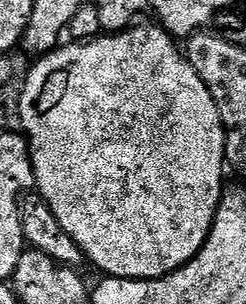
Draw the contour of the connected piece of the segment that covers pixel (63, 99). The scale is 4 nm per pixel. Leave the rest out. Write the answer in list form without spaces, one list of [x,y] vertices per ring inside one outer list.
[[[139,25],[130,28],[128,31],[120,31],[117,33],[106,33],[101,37],[94,38],[89,42],[71,42],[71,47],[67,45],[59,46],[57,51],[52,51],[48,55],[43,55],[37,60],[38,63],[30,71],[30,76],[26,79],[26,84],[22,87],[22,96],[18,99],[18,111],[16,107],[16,115],[22,118],[21,130],[26,136],[26,142],[30,145],[30,160],[32,161],[32,169],[34,170],[34,187],[37,194],[41,195],[42,200],[48,205],[48,209],[52,209],[52,217],[56,217],[56,221],[60,221],[60,226],[64,228],[64,233],[68,233],[68,237],[72,237],[72,241],[76,241],[76,245],[80,245],[80,249],[86,255],[87,260],[91,264],[95,263],[103,272],[103,276],[112,279],[164,279],[174,271],[180,270],[185,263],[190,263],[198,258],[198,250],[206,244],[207,237],[210,236],[210,230],[214,224],[214,218],[218,212],[218,203],[222,200],[224,190],[224,182],[222,183],[222,174],[228,171],[226,161],[226,130],[222,124],[220,113],[216,109],[216,101],[212,97],[212,93],[208,93],[208,85],[204,85],[204,81],[200,81],[200,77],[196,73],[196,69],[192,69],[192,65],[186,59],[183,48],[166,32],[165,27],[161,25]]]

